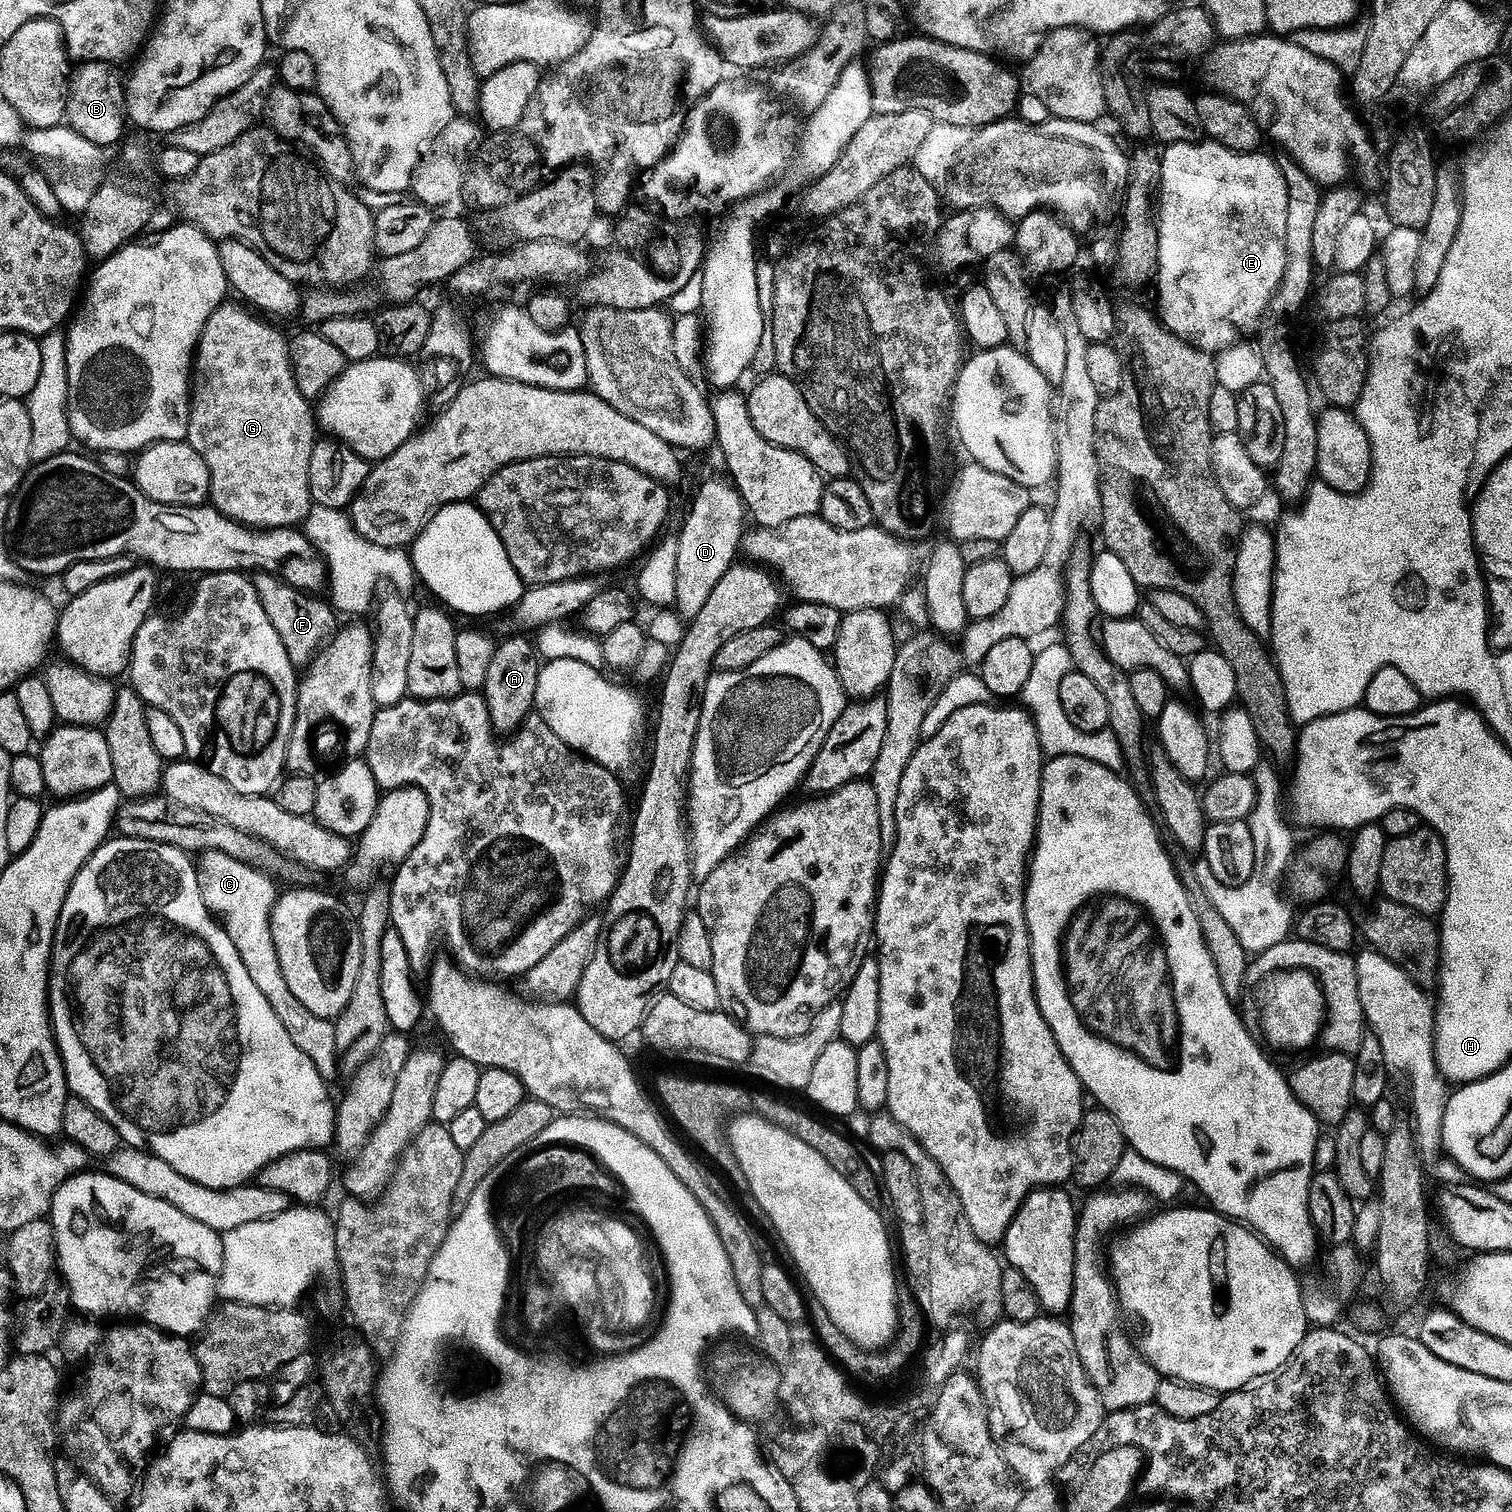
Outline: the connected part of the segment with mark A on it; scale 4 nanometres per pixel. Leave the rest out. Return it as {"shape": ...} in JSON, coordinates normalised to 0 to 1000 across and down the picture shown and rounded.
{"shape":[[[341,421],[329,425],[327,438],[321,445],[319,460],[323,468],[323,474],[329,483],[343,479],[349,473],[353,473],[356,459],[356,448],[358,441],[354,425],[350,422]]]}

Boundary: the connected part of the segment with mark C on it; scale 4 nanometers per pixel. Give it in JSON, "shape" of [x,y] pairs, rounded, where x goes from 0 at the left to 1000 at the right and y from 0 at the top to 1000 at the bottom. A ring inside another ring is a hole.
{"shape":[[[146,563],[134,564],[130,571],[130,577],[132,591],[138,603],[150,615],[150,619],[155,623],[165,647],[179,663],[189,684],[194,689],[194,692],[197,692],[197,694],[200,694],[202,700],[208,702],[214,715],[220,716],[224,712],[220,675],[205,671],[205,668],[202,668],[202,665],[200,665],[200,663],[197,663],[197,660],[192,657],[192,652],[189,652],[189,647],[187,647],[179,612],[180,599],[184,595],[183,583],[177,577],[167,574],[163,570],[157,570],[157,567],[152,567],[152,565]]]}

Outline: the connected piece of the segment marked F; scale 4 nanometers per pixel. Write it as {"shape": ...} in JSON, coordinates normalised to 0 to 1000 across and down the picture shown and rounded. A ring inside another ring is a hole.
{"shape":[[[170,379],[167,383],[169,390],[171,390],[171,397],[176,407],[181,412],[181,417],[189,427],[189,433],[194,440],[206,440],[215,425],[219,423],[224,417],[223,405],[214,396],[207,394],[198,392],[196,389],[192,388],[181,379]]]}

